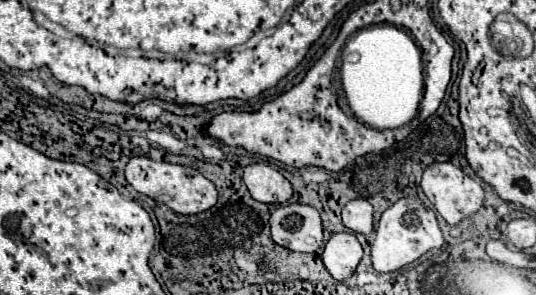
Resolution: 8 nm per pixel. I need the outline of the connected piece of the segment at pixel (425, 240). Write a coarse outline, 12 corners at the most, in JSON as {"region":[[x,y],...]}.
{"region":[[405,197],[381,215],[371,261],[391,273],[445,239],[435,211]]}

